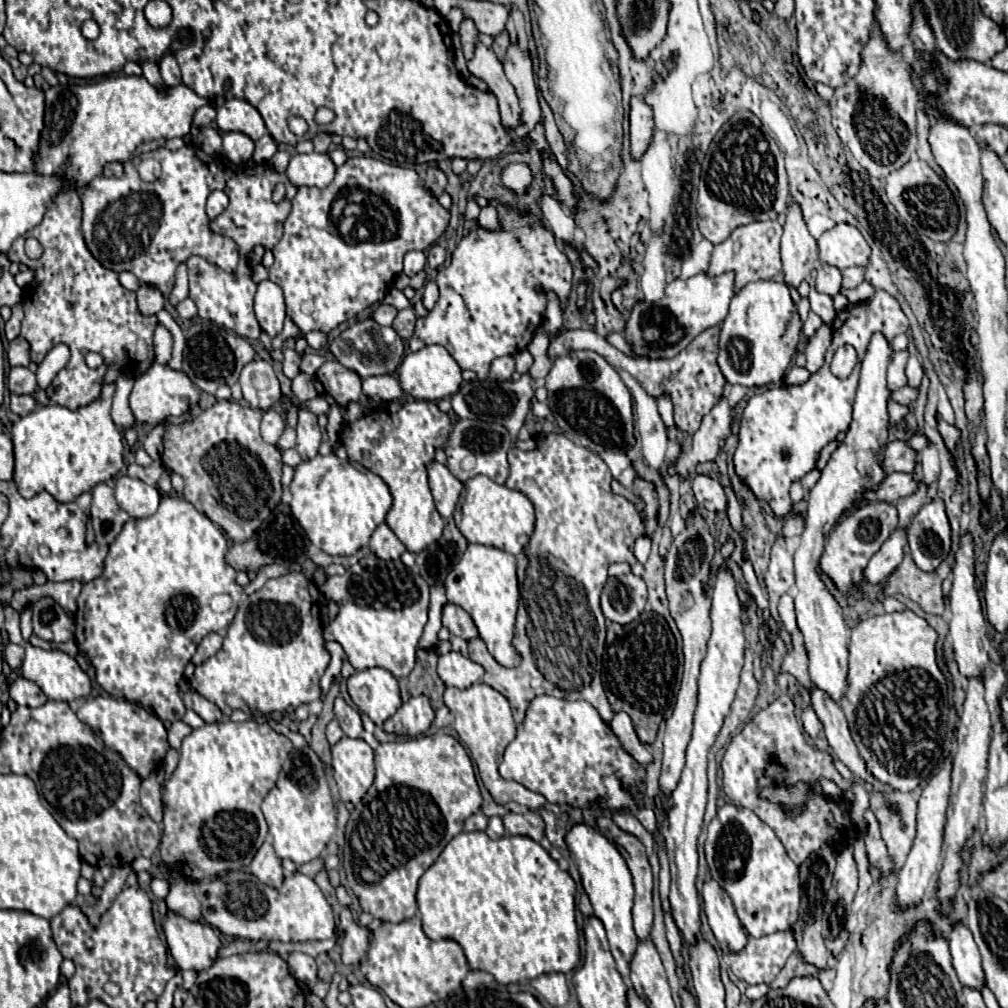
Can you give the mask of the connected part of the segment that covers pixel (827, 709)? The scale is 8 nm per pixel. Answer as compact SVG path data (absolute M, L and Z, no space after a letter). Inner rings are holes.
M820 689L812 691L812 707L824 725L830 743L830 753L840 759L864 783L870 783L876 793L886 793L886 785L882 785L880 781L876 781L876 777L872 777L872 773L868 773L868 767L864 765L864 759L860 757L856 743L852 741L848 721L842 709Z

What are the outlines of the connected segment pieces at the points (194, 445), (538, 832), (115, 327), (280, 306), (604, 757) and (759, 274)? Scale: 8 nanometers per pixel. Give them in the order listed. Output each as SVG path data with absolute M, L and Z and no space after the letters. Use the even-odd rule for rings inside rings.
M232 399L218 401L192 421L186 421L182 425L166 425L162 453L164 467L168 471L180 473L184 479L184 499L208 515L212 521L216 521L234 543L248 541L282 499L282 455L276 445L266 443L260 435L262 413L250 409L248 405L242 405L244 403L236 403Z
M508 811L502 817L502 821L508 835L526 835L534 841L540 841L544 837L544 819L538 811L524 811L524 813Z
M76 191L60 193L48 205L44 216L45 221L28 233L44 247L42 257L36 261L28 259L24 253L26 237L18 237L8 251L8 259L12 253L20 263L34 269L34 279L24 287L22 295L22 337L30 343L32 361L42 361L58 343L68 345L72 351L68 365L60 369L46 393L52 403L78 409L92 403L100 395L102 377L110 365L120 365L128 377L138 377L150 369L154 363L152 335L158 327L158 319L154 315L142 315L136 305L136 295L126 291L120 285L118 275L110 269L104 269L84 245L80 231L82 201ZM90 351L96 351L104 357L102 367L90 369L86 365L84 359Z
M272 281L258 283L258 291L254 297L254 311L262 331L266 331L270 337L276 337L282 333L282 325L286 317L284 309L286 307L284 307L282 289Z
M550 695L536 697L536 699L530 703L530 707L528 707L528 711L526 711L524 723L518 725L518 735L516 735L516 739L514 739L514 741L506 747L506 751L504 751L504 759L502 759L502 763L500 763L500 775L502 775L504 779L514 779L516 783L524 785L526 789L544 795L544 797L548 799L548 803L558 803L558 805L568 803L568 805L572 805L572 807L606 807L606 809L614 809L614 811L616 811L616 809L624 809L624 807L636 809L638 803L640 803L642 797L644 797L644 767L638 765L638 763L622 749L618 737L612 733L610 725L602 721L602 717L598 715L598 711L596 711L590 703L586 703L586 701L564 701L564 699L550 697ZM628 787L636 787L636 791L630 793ZM596 797L602 797L602 803L596 803Z
M754 221L744 227L736 227L732 235L714 247L712 263L708 275L722 275L726 271L736 273L736 289L742 289L746 283L760 281L760 279L774 279L780 273L780 237L782 225L778 221Z

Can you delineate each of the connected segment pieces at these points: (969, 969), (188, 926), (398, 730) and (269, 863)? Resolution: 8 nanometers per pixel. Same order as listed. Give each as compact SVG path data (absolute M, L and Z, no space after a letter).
M958 925L952 929L948 945L950 945L952 963L960 983L968 989L982 991L986 987L986 977L984 977L980 953L972 939L972 933L964 925Z
M166 911L162 917L162 931L178 969L204 971L216 961L220 939L208 923L188 921L178 913Z
M420 695L420 697L412 697L396 711L396 715L388 721L386 729L390 729L392 723L392 733L396 735L410 735L416 737L420 733L424 733L435 718L435 713L430 707L430 699Z
M268 841L258 849L256 857L250 863L250 871L252 871L252 875L258 877L260 883L270 885L274 889L280 889L280 885L284 881L282 861L276 857L276 853Z

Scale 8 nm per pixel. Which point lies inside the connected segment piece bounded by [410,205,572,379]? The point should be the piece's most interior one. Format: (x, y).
(488, 307)

